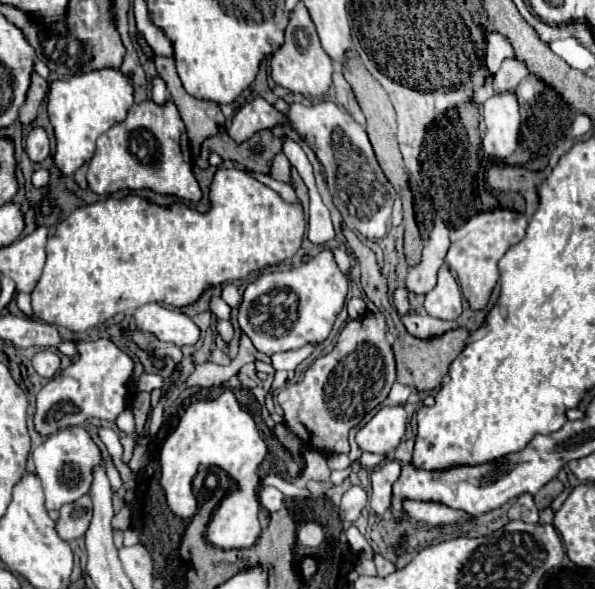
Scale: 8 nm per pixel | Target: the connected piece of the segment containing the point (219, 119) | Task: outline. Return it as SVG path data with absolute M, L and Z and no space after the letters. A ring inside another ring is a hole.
M156 58L154 64L156 64L158 74L168 84L170 98L178 106L180 116L182 116L182 120L186 124L192 154L194 154L194 158L198 158L202 142L206 138L216 136L216 134L220 134L224 130L224 114L220 112L220 106L216 102L198 100L198 98L186 94L182 82L178 78L174 58Z

